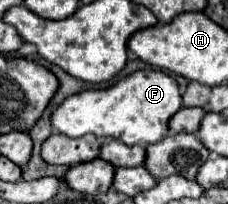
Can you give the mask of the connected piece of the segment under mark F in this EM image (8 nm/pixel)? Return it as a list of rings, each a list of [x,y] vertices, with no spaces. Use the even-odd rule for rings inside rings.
[[[142,69],[106,89],[86,89],[68,97],[52,111],[52,127],[68,137],[92,133],[96,137],[114,137],[126,145],[158,143],[168,135],[168,121],[182,107],[178,83],[160,69]]]

